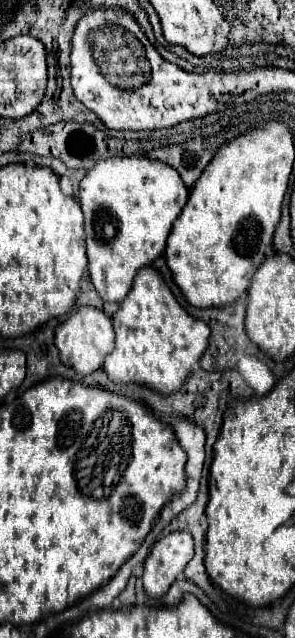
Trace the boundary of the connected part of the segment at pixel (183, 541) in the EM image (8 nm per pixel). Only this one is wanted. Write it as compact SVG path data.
M170 532L158 540L144 562L144 590L150 598L162 598L176 576L194 556L194 540L190 532Z

